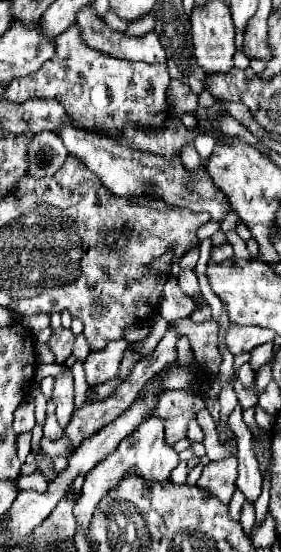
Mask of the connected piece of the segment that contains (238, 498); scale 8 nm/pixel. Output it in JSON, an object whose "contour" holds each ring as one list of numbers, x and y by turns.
{"contour":[[236,487,231,503,229,504,229,513,230,513,231,518,234,521,240,520,240,513,241,513,241,509,244,504,244,501,245,501,245,497,243,493,241,493,239,488]]}

